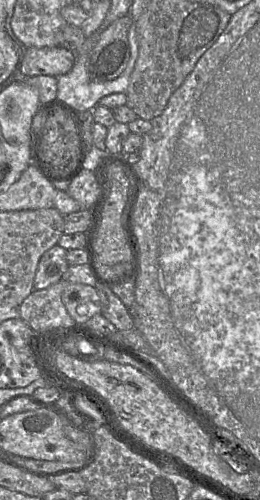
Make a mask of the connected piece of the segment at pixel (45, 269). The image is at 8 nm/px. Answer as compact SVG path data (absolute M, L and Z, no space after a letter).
M56 244L47 250L39 260L33 289L42 290L61 280L68 270L67 250Z

